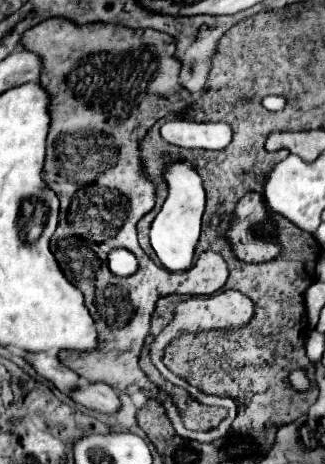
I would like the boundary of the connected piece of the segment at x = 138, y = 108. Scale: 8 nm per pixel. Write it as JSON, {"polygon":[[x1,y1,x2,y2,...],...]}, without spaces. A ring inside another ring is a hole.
{"polygon":[[67,17,45,19,31,27,21,39,25,49,43,59,41,85,51,93,51,129,47,137,43,179,61,201,59,229,55,231,55,237,51,237,51,251,67,279,83,291,99,333,97,351,61,351,59,359,89,383,109,383,119,393,133,395,139,391,147,399,159,399,175,431,183,439,211,443,229,433,231,421,237,415,237,405,231,399,201,393,175,373,167,371,163,365,163,349,183,333,241,329,255,315,255,305,239,291,219,291,229,275,221,255,205,251,191,269,171,273,157,267,137,241,137,221,155,207,155,181,147,177,145,165,141,163,141,141,159,119,169,113,179,117,193,105,193,93,187,93,179,85,179,61,167,53,169,43,171,37,155,29,127,29,111,23,75,25,75,21,67,21],[115,247,125,247,137,255,139,269,135,275,117,277,109,271,107,253],[173,293,195,295,201,299,179,303,173,321,159,333,159,339,153,341,151,359,167,381,187,389,195,401,219,405,229,411,229,417,219,427,205,433,185,429,181,413,171,397,159,397,161,389,151,383,139,367,139,355,151,329,155,303,159,297]]}

